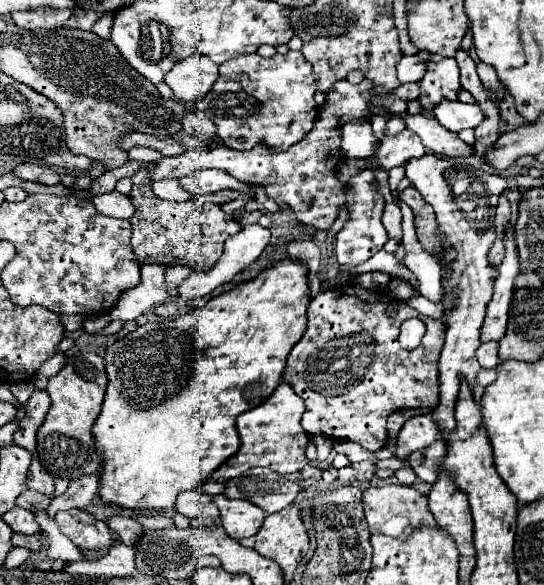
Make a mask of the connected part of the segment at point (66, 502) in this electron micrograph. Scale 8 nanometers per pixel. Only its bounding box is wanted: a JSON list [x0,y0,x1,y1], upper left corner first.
[46,475,98,517]

